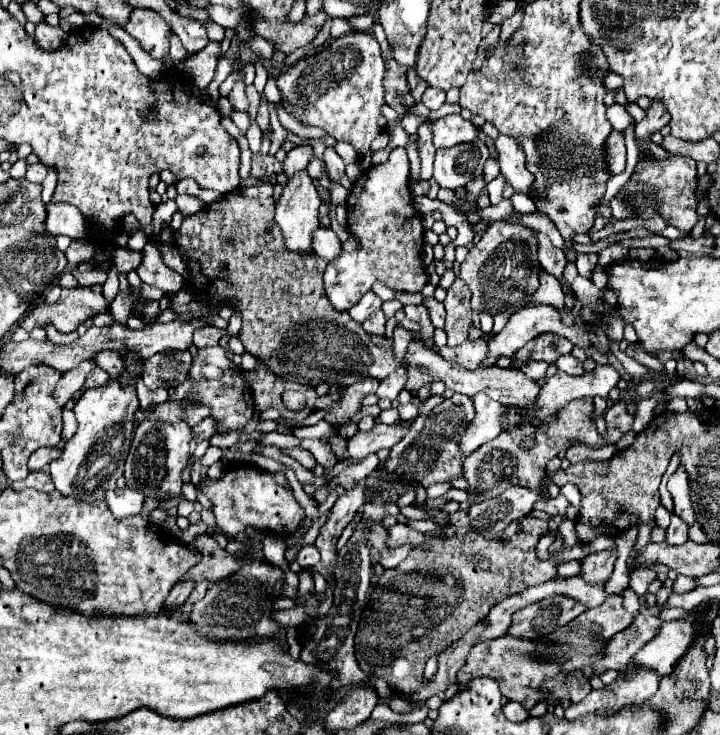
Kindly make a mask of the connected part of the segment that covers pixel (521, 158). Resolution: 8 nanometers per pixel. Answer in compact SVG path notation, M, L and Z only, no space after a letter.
M499 134L495 148L499 154L501 174L515 188L515 192L527 194L529 198L545 198L547 196L545 192L537 192L533 188L533 174L525 168L525 154L517 146L517 142L513 142L513 138L505 138L505 134Z

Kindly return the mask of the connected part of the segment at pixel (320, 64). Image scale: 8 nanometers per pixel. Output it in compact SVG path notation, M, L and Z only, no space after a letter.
M351 32L337 40L331 40L315 56L303 58L295 66L287 68L287 72L283 72L277 78L277 88L283 96L285 110L291 112L297 120L301 120L309 126L323 128L327 134L331 134L339 142L351 144L357 154L365 154L365 152L369 152L371 142L381 132L385 132L385 124L387 124L385 116L381 114L381 106L385 104L383 84L381 84L383 74L385 74L385 64L383 64L377 40L367 32Z

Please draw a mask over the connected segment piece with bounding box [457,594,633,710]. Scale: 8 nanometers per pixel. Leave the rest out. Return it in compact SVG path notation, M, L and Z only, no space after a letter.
M613 594L599 608L585 610L585 614L569 622L569 626L561 626L561 630L541 638L541 642L521 642L509 638L507 634L495 640L479 642L469 650L465 664L457 672L457 684L467 684L477 676L489 676L499 682L501 694L507 700L519 702L527 710L531 710L543 698L567 698L569 688L557 688L553 694L541 694L539 684L545 676L555 676L571 670L589 670L589 658L593 658L593 654L601 654L601 646L605 646L613 634L625 630L631 620L633 616L621 606L621 596Z

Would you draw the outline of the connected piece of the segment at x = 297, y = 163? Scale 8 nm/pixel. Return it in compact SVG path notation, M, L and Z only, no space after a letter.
M297 146L291 152L287 152L287 158L283 160L283 172L287 174L287 178L291 178L297 170L307 168L311 156L313 156L313 150L309 146Z

